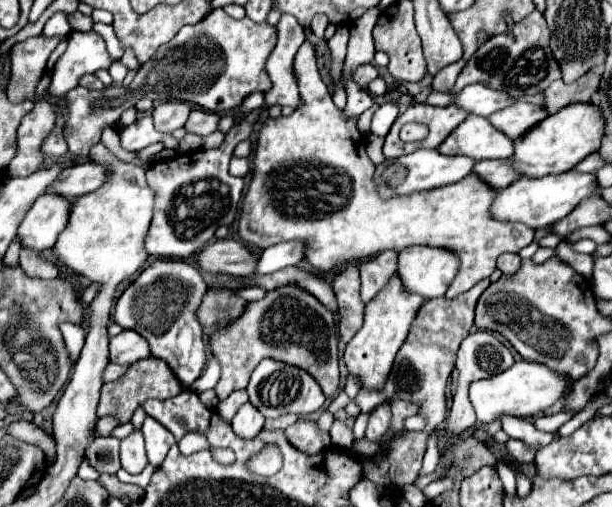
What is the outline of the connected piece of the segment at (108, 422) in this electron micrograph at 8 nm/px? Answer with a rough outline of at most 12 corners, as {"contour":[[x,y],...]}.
{"contour":[[102,417],[96,421],[100,435],[110,435],[110,431],[120,421],[116,417]]}

